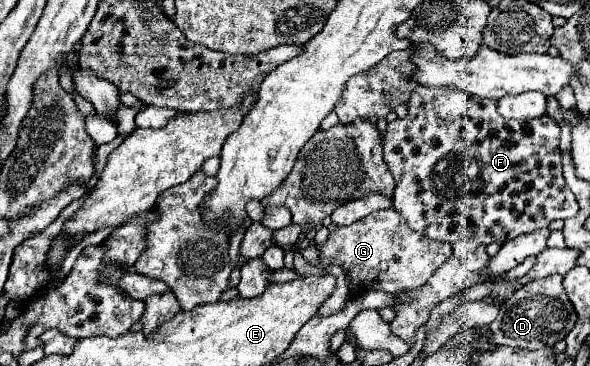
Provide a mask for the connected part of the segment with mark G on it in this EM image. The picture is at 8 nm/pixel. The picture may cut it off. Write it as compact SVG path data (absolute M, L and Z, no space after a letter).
M395 210L375 212L351 226L337 226L329 232L327 242L319 248L319 266L341 266L353 286L353 298L367 290L417 290L447 260L451 246L413 232Z

